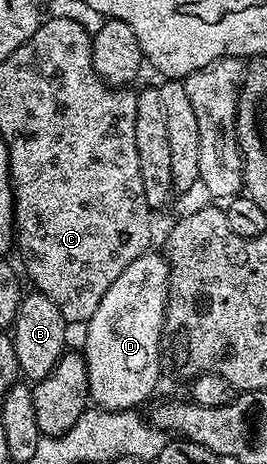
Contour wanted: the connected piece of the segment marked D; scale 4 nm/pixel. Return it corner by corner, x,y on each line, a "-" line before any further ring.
154,252
140,254
120,271
116,283
104,291
100,307
85,322
86,342
80,346
80,352
86,358
90,401
97,408
137,410
142,407
138,405
145,406
155,396
154,388
162,373
162,353
164,357
170,263
161,252

